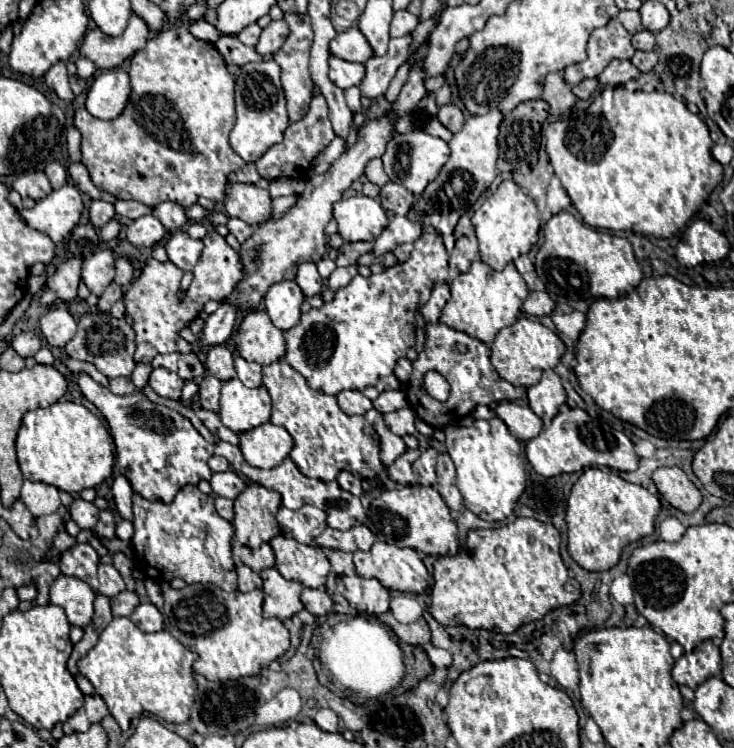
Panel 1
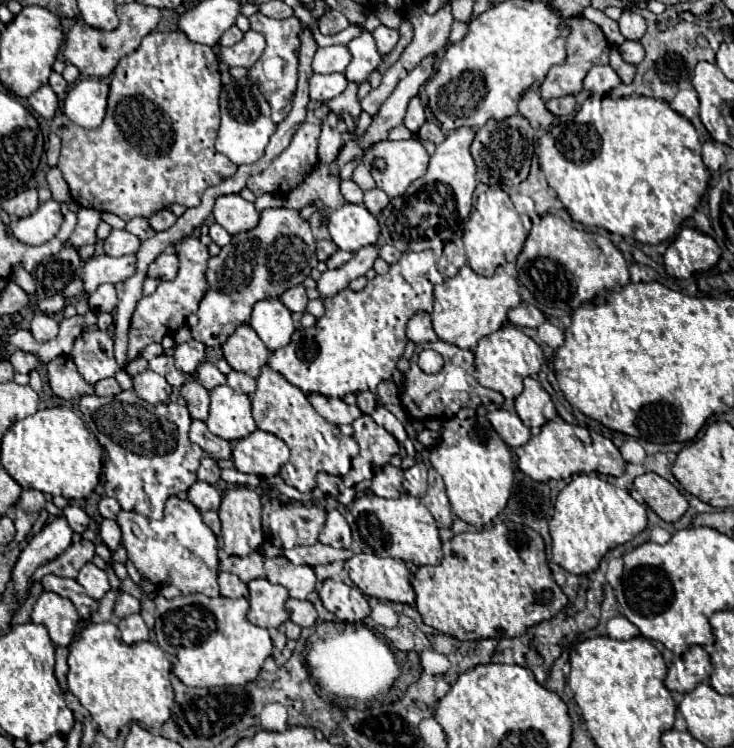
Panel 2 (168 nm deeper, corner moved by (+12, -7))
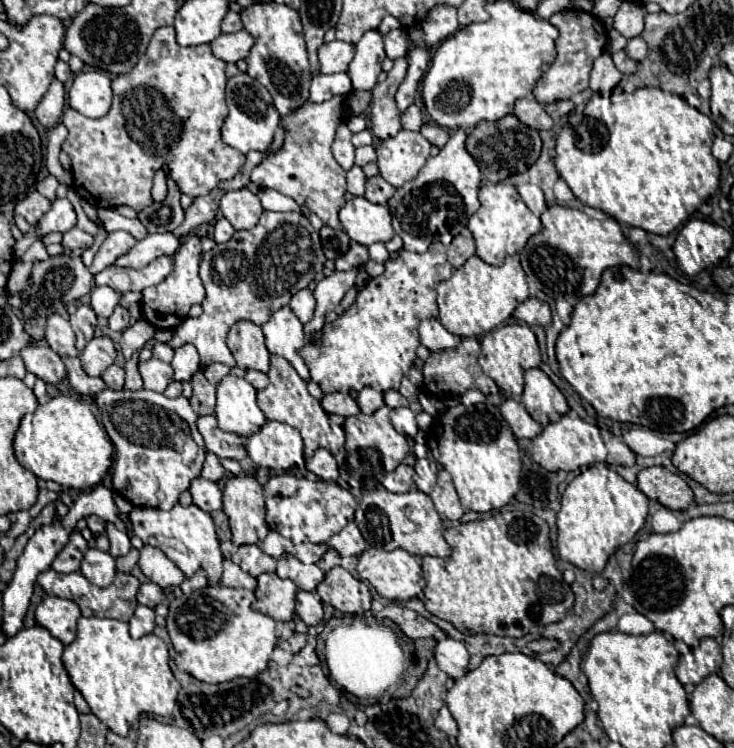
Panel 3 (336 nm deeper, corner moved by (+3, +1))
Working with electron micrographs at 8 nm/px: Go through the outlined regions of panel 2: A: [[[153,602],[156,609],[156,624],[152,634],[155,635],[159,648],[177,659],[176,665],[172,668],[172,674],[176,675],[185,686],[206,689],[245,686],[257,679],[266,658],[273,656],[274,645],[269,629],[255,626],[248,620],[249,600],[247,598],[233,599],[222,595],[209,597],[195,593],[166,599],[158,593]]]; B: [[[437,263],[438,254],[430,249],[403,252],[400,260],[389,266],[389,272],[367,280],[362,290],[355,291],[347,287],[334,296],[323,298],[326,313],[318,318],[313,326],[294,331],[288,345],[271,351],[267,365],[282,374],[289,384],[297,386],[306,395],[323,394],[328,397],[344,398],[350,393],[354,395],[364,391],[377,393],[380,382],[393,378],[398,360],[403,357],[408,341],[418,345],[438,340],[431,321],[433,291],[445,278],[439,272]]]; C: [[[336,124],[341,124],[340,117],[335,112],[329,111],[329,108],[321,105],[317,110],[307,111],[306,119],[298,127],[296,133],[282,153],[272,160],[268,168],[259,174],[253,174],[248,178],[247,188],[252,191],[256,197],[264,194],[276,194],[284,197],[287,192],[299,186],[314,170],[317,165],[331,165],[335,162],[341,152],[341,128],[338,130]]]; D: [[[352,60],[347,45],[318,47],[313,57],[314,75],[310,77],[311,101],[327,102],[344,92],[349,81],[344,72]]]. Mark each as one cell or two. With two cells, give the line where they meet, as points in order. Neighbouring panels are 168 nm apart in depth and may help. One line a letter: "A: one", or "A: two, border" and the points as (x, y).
A: one
B: two, border (430, 313), (419, 310), (407, 320), (405, 336), (409, 340)
C: two, border (329, 111), (320, 124), (317, 139), (316, 153), (319, 164)
D: two, border (315, 73), (330, 73), (333, 71), (343, 73)

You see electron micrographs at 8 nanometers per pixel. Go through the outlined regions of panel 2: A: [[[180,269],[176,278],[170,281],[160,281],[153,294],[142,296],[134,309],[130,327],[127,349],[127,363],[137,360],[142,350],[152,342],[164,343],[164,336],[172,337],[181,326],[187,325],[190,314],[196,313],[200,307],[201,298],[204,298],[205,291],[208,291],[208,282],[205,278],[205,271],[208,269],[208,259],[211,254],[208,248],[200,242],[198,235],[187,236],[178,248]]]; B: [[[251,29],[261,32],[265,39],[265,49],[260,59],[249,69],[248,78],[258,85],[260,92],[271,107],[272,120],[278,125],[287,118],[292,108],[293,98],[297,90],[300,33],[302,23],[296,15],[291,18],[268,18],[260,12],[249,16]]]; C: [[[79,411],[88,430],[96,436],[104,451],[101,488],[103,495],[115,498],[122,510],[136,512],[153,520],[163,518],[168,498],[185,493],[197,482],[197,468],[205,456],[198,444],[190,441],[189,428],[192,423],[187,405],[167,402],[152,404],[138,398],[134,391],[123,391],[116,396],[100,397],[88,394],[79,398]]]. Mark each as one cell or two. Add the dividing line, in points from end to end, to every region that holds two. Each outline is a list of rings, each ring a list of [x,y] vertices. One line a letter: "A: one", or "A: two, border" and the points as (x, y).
A: one
B: one
C: one

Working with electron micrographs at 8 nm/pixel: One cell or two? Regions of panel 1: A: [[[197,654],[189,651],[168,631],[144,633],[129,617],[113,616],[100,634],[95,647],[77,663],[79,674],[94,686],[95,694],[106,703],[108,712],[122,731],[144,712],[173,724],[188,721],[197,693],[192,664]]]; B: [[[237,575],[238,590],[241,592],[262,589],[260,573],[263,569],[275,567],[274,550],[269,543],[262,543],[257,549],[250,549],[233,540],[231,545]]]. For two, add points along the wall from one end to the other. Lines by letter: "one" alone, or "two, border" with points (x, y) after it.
A: one
B: two, border (235, 564), (243, 562), (259, 574)

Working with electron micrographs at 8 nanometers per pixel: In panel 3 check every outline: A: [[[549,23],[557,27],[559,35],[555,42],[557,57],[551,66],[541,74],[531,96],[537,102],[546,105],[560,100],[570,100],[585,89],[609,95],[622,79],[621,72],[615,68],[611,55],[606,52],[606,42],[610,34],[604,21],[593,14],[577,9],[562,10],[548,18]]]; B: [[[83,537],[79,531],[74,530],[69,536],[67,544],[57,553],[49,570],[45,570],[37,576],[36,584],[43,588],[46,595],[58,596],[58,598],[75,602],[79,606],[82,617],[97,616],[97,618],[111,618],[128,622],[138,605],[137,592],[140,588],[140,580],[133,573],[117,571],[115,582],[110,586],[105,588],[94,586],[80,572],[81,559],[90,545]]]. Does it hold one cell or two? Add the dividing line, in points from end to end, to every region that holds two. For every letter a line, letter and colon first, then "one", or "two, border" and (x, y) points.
A: two, border (605, 51), (592, 63), (589, 73), (590, 87)
B: two, border (51, 567), (60, 572), (79, 571)

